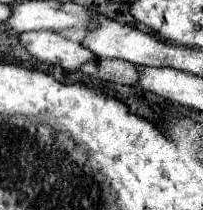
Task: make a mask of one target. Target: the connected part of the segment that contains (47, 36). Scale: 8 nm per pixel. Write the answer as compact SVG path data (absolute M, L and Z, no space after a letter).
M72 28L55 32L27 32L21 34L19 40L37 60L49 64L61 64L65 70L79 70L83 64L97 60L97 56L87 50L83 44L72 41Z

